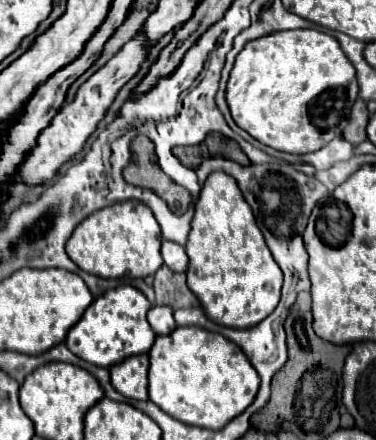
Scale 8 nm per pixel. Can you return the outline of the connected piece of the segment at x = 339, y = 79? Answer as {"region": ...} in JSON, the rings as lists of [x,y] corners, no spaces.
{"region":[[[317,29],[279,31],[253,39],[237,55],[227,83],[227,103],[235,123],[259,143],[299,155],[341,137],[357,93],[355,67],[339,41]]]}

